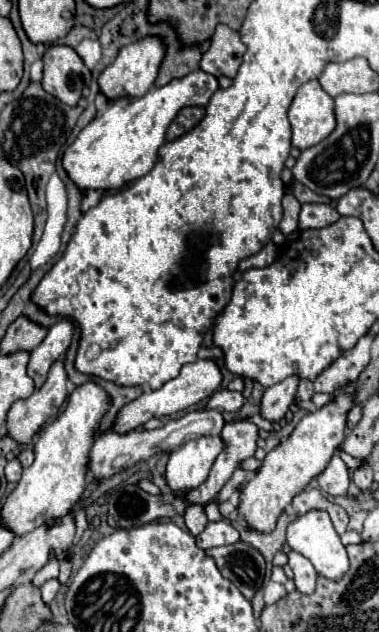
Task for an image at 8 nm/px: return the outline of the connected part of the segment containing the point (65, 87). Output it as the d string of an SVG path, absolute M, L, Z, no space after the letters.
M52 45L44 57L42 87L46 93L58 97L66 105L76 105L84 89L90 85L90 69L68 45Z

